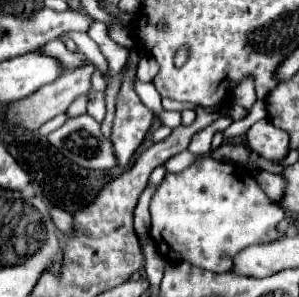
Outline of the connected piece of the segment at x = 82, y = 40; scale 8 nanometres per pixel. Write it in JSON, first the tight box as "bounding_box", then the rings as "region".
{"bounding_box":[61,32,107,74],"region":[[[67,32],[67,34],[61,34],[61,40],[65,40],[65,38],[73,40],[73,42],[79,46],[79,50],[87,56],[87,60],[89,60],[91,64],[95,64],[95,66],[101,70],[101,74],[105,74],[105,70],[107,70],[107,60],[103,60],[103,54],[99,52],[97,44],[95,44],[87,34],[83,34],[83,32]]]}

